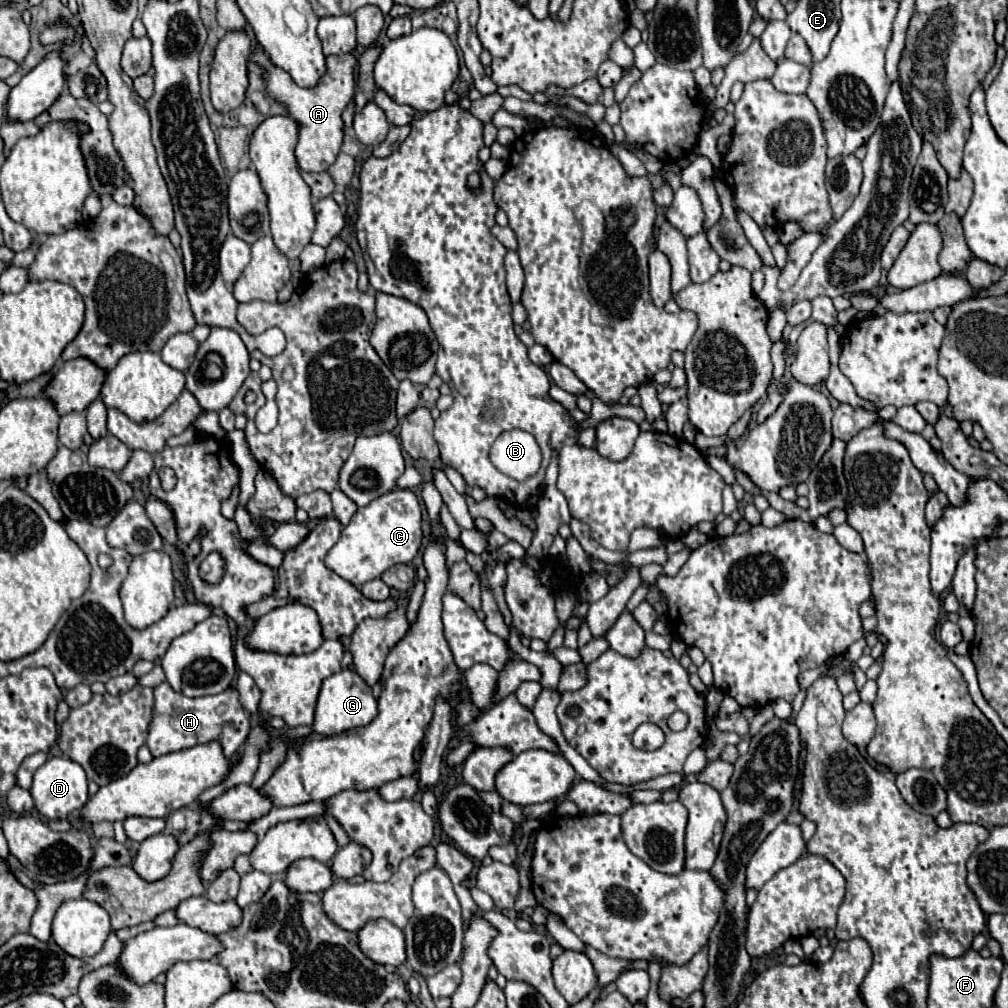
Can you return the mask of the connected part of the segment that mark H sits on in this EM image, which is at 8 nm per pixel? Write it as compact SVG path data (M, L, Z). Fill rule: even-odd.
M165 681L153 689L153 695L155 695L153 719L149 723L149 735L147 735L147 747L153 757L161 757L209 741L219 741L223 745L225 755L231 757L245 743L249 735L251 729L249 715L241 707L239 693L233 687L217 695L189 699L181 693L175 693L171 685Z

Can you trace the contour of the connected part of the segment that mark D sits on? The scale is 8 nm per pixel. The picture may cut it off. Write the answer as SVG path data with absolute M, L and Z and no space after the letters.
M49 757L45 765L41 765L33 773L31 797L35 801L35 809L47 819L65 819L69 813L81 809L87 803L87 777L79 763L71 761L69 757Z

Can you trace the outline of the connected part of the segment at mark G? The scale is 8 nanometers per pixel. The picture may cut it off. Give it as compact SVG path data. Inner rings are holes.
M341 669L339 673L327 677L321 685L313 731L319 735L339 735L347 729L371 723L375 715L377 715L377 699L373 697L371 687L353 669Z

